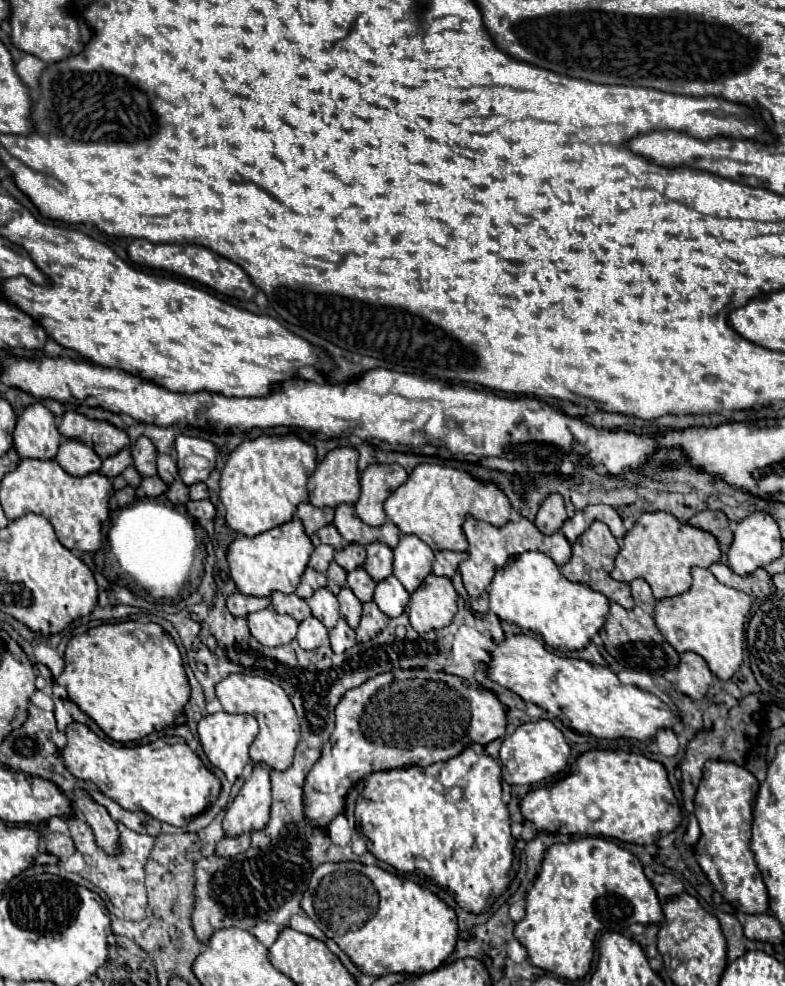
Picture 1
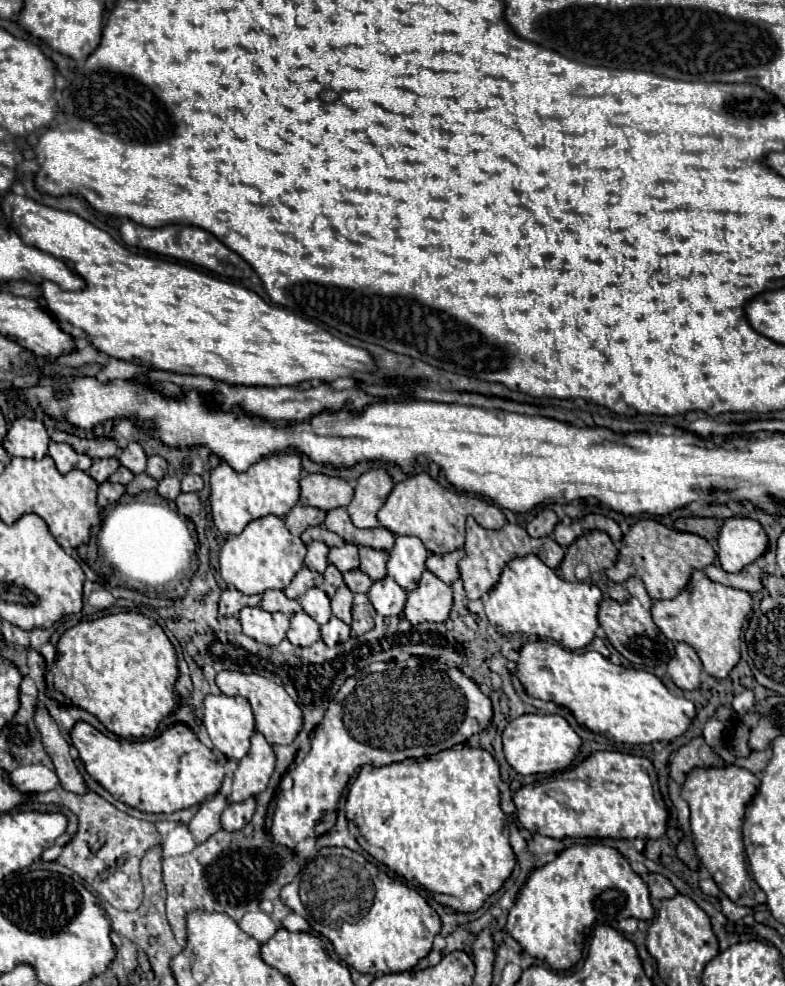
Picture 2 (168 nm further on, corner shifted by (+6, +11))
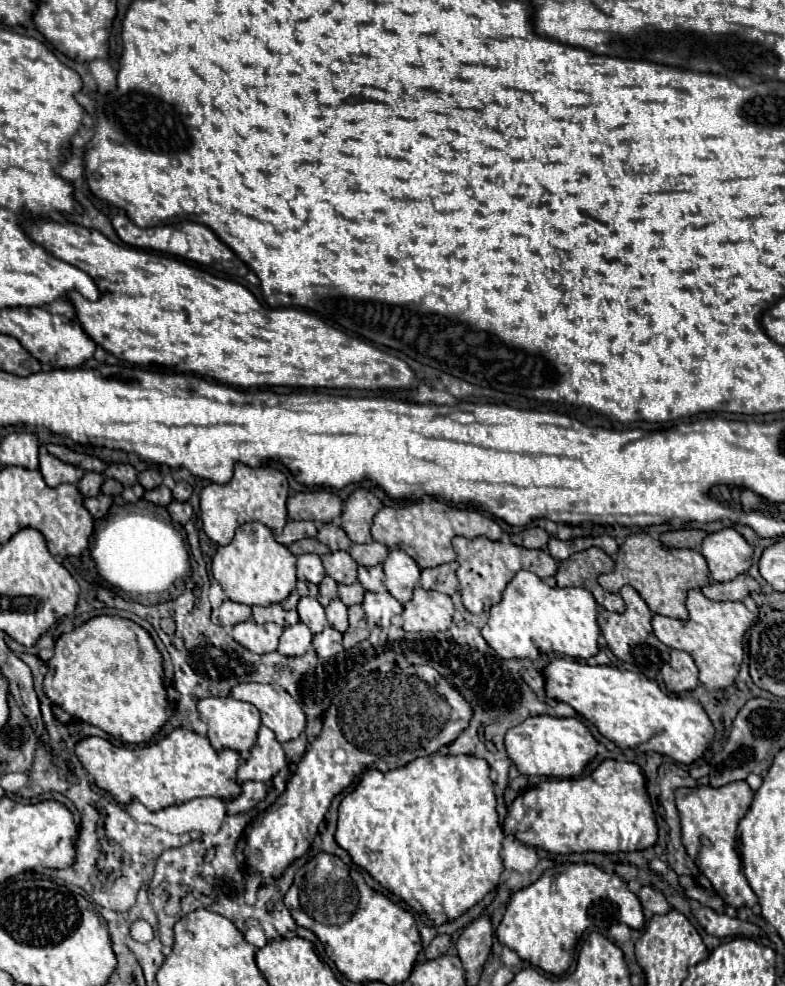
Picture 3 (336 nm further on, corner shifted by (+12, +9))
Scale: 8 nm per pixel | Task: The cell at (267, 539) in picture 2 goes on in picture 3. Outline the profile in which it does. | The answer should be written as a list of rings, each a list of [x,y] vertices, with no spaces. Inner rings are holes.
[[[262,522],[242,524],[230,544],[220,546],[212,558],[212,576],[226,596],[248,606],[268,606],[282,602],[296,586],[296,556],[274,540],[272,530]]]

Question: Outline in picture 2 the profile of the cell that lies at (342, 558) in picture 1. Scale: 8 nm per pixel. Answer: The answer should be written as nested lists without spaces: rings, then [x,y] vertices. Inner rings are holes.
[[[344,544],[340,548],[330,548],[328,554],[330,564],[334,564],[342,574],[358,568],[358,548],[352,544]]]

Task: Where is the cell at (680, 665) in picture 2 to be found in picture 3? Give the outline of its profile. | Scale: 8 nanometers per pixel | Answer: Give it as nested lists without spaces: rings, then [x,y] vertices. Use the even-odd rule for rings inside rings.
[[[672,650],[670,662],[662,666],[662,678],[668,692],[674,692],[674,694],[690,692],[698,686],[698,668],[690,654],[682,650]]]

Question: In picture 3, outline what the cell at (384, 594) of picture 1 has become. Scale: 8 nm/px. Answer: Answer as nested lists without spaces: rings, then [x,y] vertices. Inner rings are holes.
[[[366,592],[364,594],[364,612],[368,618],[368,624],[372,626],[390,626],[392,616],[402,614],[402,604],[390,594],[390,592]]]

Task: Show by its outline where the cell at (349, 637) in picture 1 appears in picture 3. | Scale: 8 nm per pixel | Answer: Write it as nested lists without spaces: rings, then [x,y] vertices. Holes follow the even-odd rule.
[[[324,626],[324,630],[320,634],[314,634],[312,646],[320,658],[330,658],[330,656],[338,654],[340,650],[344,650],[342,648],[342,634],[338,630],[334,630],[332,626]]]

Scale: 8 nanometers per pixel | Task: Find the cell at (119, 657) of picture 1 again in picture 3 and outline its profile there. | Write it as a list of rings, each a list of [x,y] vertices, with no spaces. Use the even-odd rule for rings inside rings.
[[[96,616],[76,630],[62,634],[56,640],[54,650],[56,652],[48,662],[49,669],[44,678],[43,690],[54,704],[62,706],[74,718],[98,726],[106,734],[126,744],[148,742],[154,732],[158,732],[168,720],[168,700],[162,682],[162,654],[158,652],[152,636],[140,624],[120,616]]]

